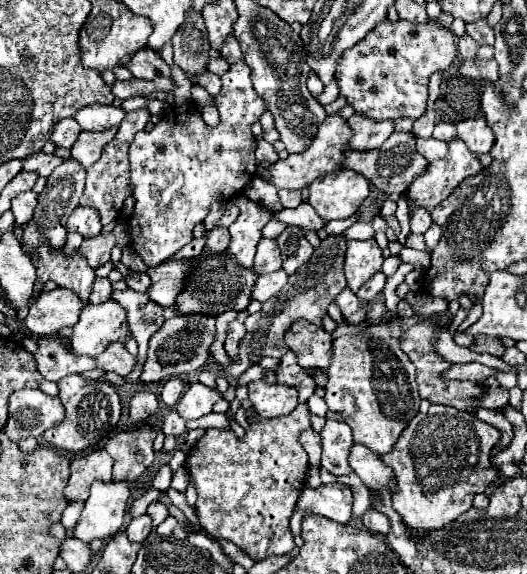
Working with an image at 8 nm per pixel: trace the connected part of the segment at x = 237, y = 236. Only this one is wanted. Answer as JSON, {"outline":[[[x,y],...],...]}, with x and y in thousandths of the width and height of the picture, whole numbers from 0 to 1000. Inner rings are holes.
{"outline":[[[450,341],[446,355],[454,359],[457,373],[438,390],[438,425],[427,436],[427,449],[461,467],[476,467],[488,418],[495,418],[495,397],[510,387],[507,376],[514,376],[514,369],[499,366],[499,359],[488,352],[465,348],[465,341]]]}

